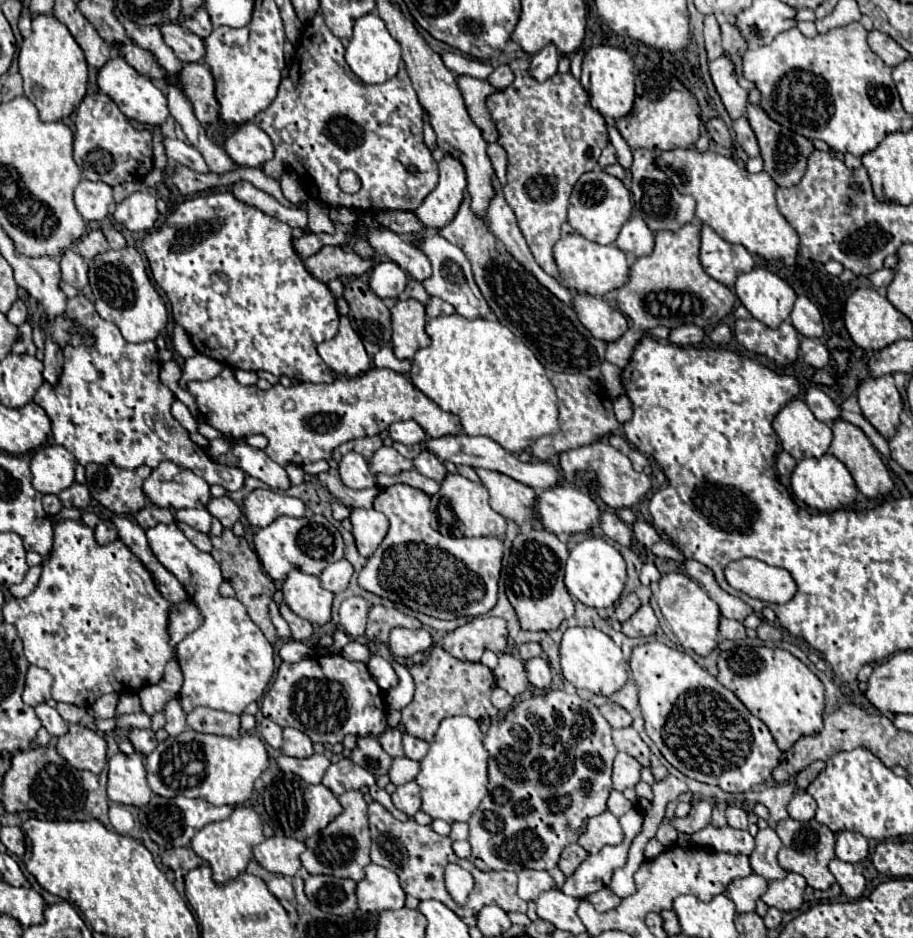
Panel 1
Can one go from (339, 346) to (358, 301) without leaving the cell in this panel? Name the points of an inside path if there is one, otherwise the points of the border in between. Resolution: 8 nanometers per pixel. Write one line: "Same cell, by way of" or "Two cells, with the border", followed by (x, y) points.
Two cells, with the border (348, 316), (349, 320), (351, 321), (351, 326), (353, 327), (353, 330), (356, 330), (357, 334), (361, 337), (365, 350), (371, 358)

